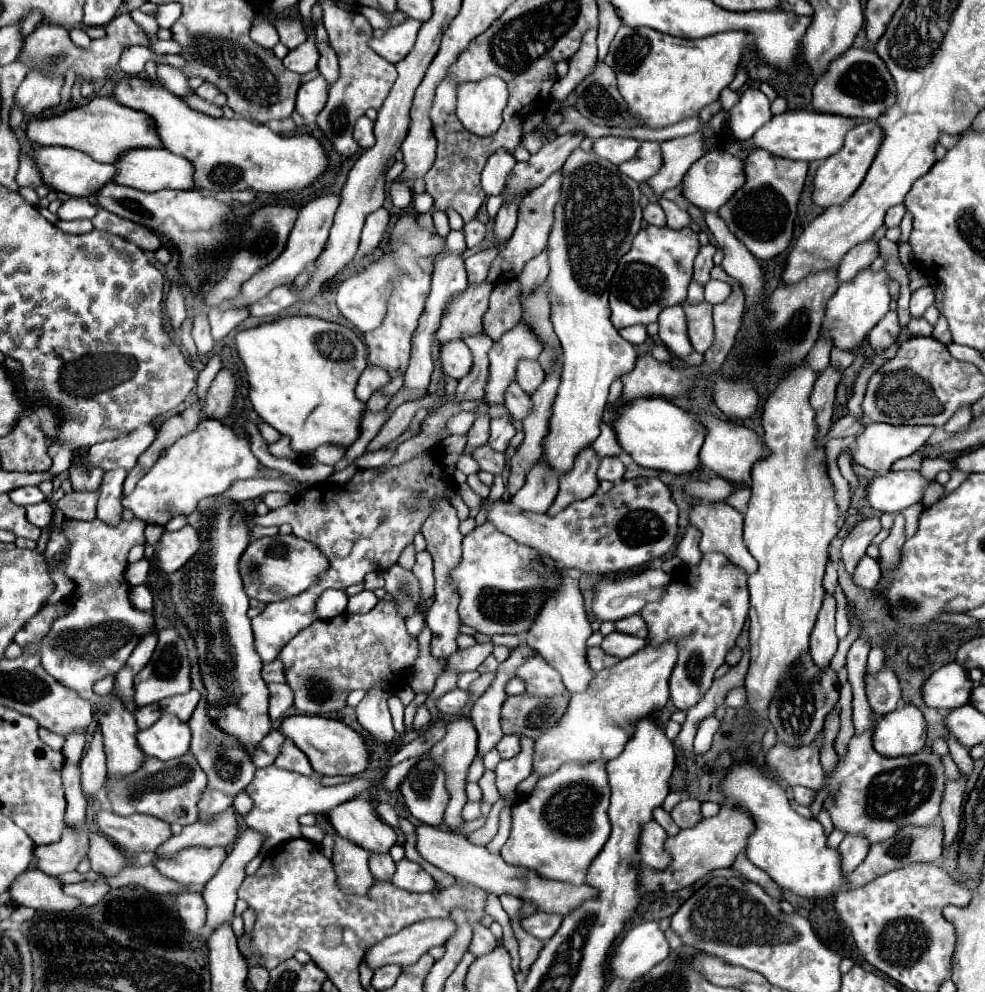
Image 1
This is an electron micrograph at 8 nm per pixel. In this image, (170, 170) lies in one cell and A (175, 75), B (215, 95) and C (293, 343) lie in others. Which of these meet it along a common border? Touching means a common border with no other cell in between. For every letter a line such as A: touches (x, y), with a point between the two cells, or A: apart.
A: apart
B: apart
C: apart

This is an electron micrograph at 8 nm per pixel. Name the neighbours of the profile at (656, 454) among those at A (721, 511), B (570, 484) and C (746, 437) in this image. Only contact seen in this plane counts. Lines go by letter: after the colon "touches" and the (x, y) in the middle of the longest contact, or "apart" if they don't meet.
A: apart
B: apart
C: touches (704, 439)

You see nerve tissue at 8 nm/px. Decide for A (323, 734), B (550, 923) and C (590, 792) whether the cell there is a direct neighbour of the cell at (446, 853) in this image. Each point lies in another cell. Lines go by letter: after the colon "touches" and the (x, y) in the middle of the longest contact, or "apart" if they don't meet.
A: apart
B: touches (549, 913)
C: touches (538, 872)

